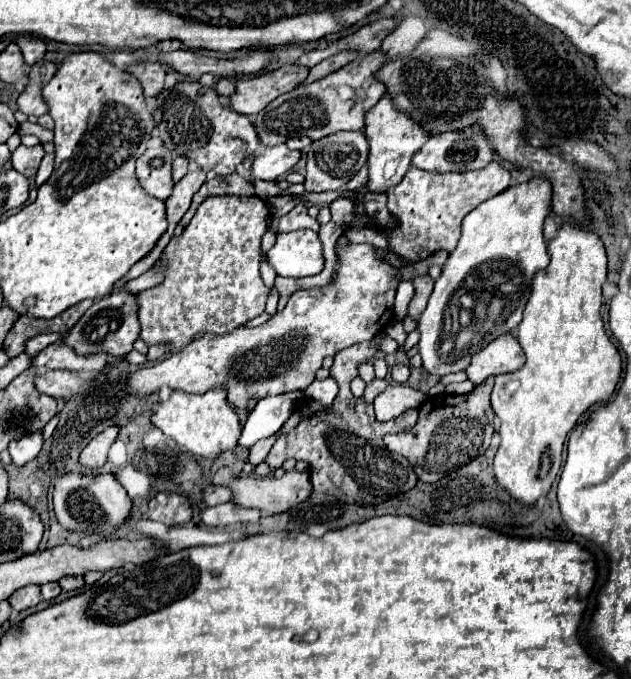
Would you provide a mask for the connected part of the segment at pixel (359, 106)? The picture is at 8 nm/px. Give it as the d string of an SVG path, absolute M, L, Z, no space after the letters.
M381 51L369 53L361 59L359 65L347 65L315 83L299 85L291 93L283 93L271 105L257 115L255 127L259 139L265 147L281 145L291 135L307 135L313 141L323 139L337 131L363 131L365 129L365 113L383 97L385 85L375 79L375 71L389 57Z

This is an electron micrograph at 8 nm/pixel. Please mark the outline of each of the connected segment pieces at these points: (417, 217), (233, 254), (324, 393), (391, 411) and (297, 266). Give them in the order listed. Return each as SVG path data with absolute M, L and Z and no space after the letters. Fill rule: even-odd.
M491 161L485 169L467 173L429 173L411 167L403 181L387 191L387 207L393 217L397 217L397 227L391 229L389 235L391 251L401 255L407 263L423 261L437 251L453 251L461 235L463 217L507 187L509 171L501 161Z
M217 195L207 197L189 227L181 237L173 237L167 245L163 259L167 261L167 277L161 285L139 293L139 321L141 321L141 339L147 345L169 343L173 351L181 351L187 343L193 341L197 333L213 333L227 335L231 329L247 323L249 319L261 315L265 311L265 301L269 295L269 287L265 287L259 275L261 263L261 237L267 231L267 221L271 217L271 209L265 199L237 197L237 195Z
M327 377L327 379L315 379L307 389L305 389L305 397L311 397L311 399L317 399L321 405L329 407L333 403L333 399L337 397L337 381L333 377Z
M389 385L383 393L379 393L373 401L377 421L389 421L405 413L407 409L419 407L427 399L425 393L413 389L409 385Z
M311 229L279 233L267 257L277 275L283 277L317 275L323 271L325 263L319 235Z

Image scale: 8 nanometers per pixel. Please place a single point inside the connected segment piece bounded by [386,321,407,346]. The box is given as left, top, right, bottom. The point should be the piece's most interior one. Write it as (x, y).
(396, 331)

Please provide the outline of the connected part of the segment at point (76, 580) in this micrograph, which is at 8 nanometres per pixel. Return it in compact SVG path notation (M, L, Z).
M63 577L59 581L59 585L63 591L79 591L85 587L85 581L83 581L83 577Z

